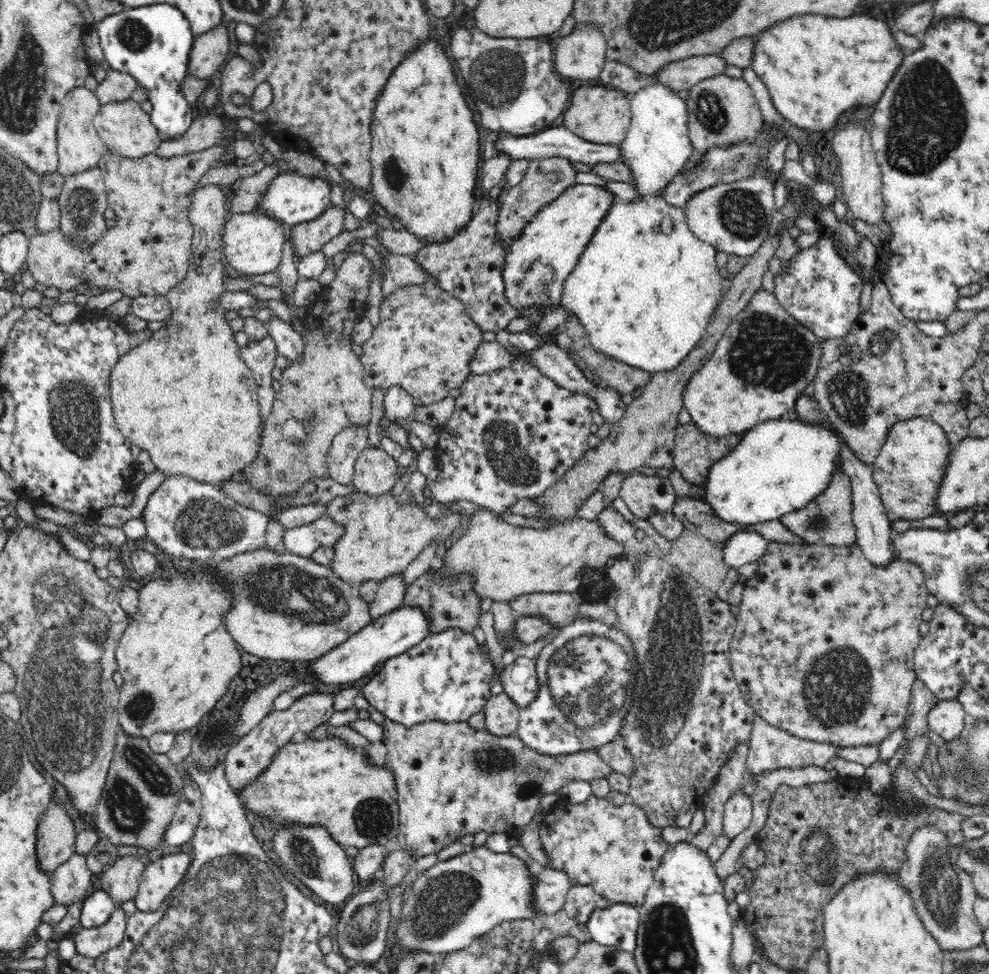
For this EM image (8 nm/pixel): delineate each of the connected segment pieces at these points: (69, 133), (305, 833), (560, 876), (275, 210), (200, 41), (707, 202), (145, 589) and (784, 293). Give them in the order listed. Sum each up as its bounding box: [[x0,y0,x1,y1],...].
[[56,87,106,177],[273,825,355,905],[534,869,576,914],[261,173,331,226],[187,25,230,79],[684,173,776,257],[116,573,242,739],[775,235,865,340]]

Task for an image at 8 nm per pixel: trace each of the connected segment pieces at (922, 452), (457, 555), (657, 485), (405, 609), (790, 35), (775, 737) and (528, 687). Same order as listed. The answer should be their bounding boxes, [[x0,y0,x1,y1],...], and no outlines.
[[871,417,951,521],[429,506,624,602],[619,472,677,521],[310,604,431,684],[747,14,903,133],[744,714,838,776],[500,657,539,708]]

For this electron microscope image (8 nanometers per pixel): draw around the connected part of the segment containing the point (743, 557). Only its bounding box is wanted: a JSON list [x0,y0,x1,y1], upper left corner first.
[722,532,770,570]

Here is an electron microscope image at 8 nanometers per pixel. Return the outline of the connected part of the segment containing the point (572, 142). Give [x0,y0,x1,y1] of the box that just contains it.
[493,123,620,165]

